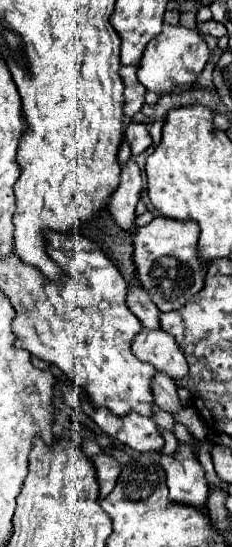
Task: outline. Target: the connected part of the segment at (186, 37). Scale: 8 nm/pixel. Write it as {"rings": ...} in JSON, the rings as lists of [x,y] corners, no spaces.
{"rings":[[[165,25],[163,31],[155,39],[149,41],[143,61],[137,67],[137,77],[147,87],[147,91],[153,91],[157,95],[169,95],[175,87],[195,85],[207,59],[209,59],[207,43],[201,39],[201,35],[197,31],[185,29],[181,25],[179,27]]]}

